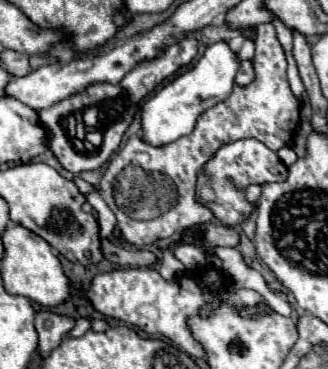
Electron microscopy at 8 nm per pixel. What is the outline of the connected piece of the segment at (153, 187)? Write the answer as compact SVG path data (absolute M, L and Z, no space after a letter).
M271 23L257 27L255 57L251 63L255 79L247 87L233 87L233 93L225 101L207 109L189 135L179 137L165 147L151 147L139 137L131 137L109 161L99 191L115 213L117 229L127 243L135 247L151 245L159 239L171 237L173 233L213 219L211 211L195 201L195 177L223 143L253 137L273 151L291 145L299 125L301 105L289 87L285 53Z

